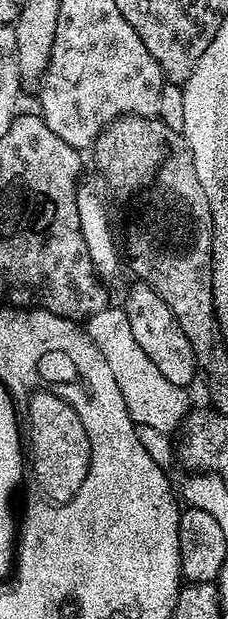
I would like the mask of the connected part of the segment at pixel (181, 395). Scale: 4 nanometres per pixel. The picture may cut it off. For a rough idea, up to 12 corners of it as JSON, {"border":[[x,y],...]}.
{"border":[[123,306],[86,320],[137,428],[175,432],[189,392],[166,381]]}

